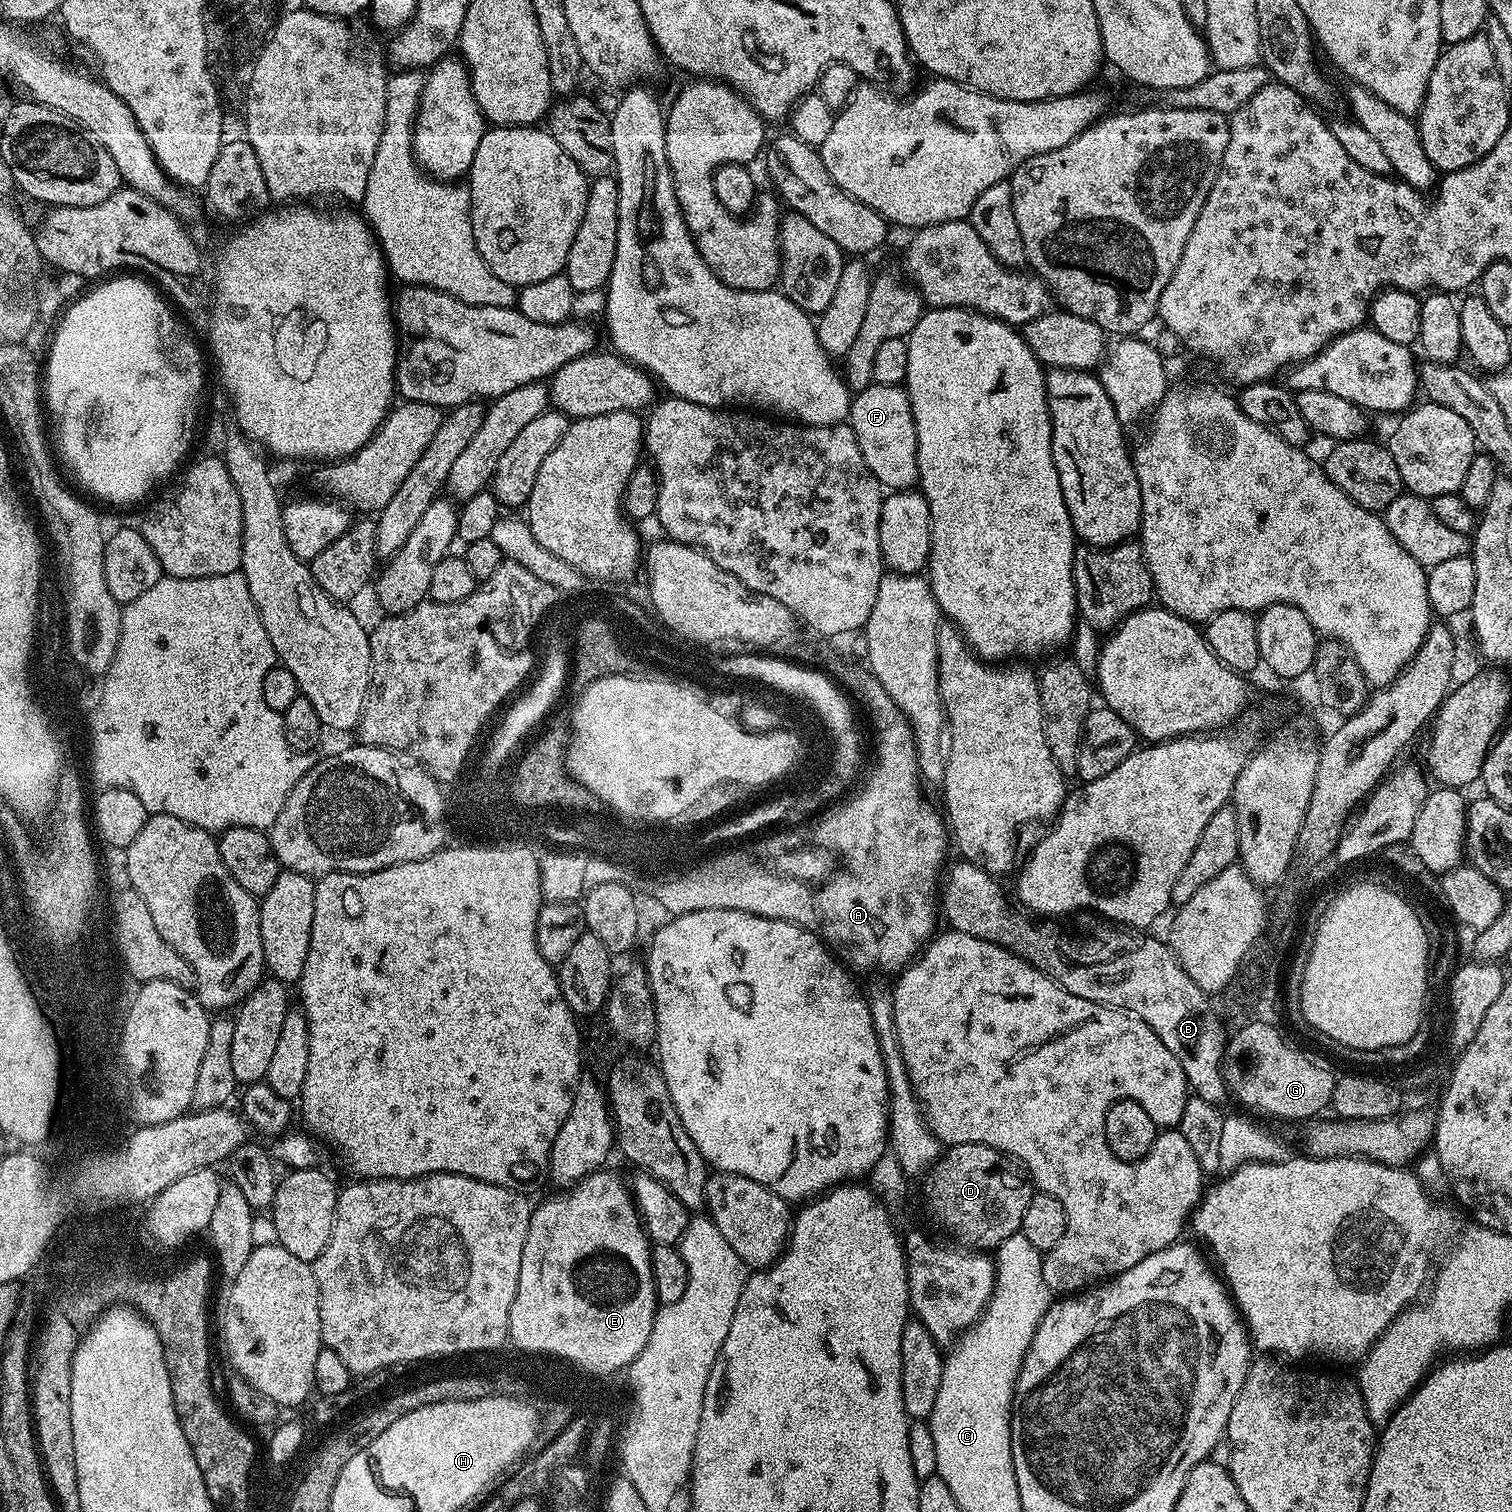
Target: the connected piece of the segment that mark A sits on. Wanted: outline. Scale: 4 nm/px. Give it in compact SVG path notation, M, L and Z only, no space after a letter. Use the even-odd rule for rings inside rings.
M856 670L851 676L857 698L868 704L872 720L876 723L876 757L872 760L872 769L864 785L852 797L849 795L841 799L819 817L820 825L816 828L819 847L835 854L839 863L840 860L844 863L844 872L837 871L819 885L816 907L820 909L823 939L845 965L853 969L861 968L864 972L877 968L880 972L899 974L912 963L937 931L938 889L942 884L948 844L950 848L950 828L945 817L923 800L925 789L916 760L915 736L908 720L901 715L870 671Z

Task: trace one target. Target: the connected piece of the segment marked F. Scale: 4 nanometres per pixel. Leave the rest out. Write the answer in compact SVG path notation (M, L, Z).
M871 383L861 392L855 393L852 396L850 423L858 446L862 450L862 458L881 486L888 490L908 490L919 481L920 471L916 457L916 423L912 417L912 403L908 401L908 393L903 387Z

